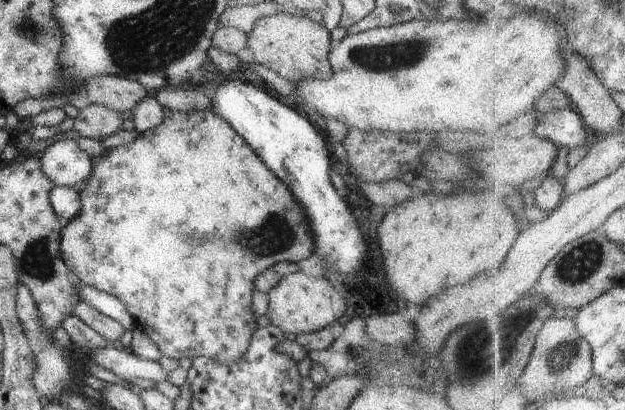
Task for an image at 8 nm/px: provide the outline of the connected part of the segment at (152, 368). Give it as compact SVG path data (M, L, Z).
M111 344L104 348L93 349L90 359L93 364L128 382L140 377L157 383L166 380L168 374L157 362L142 360L129 349L116 349Z

